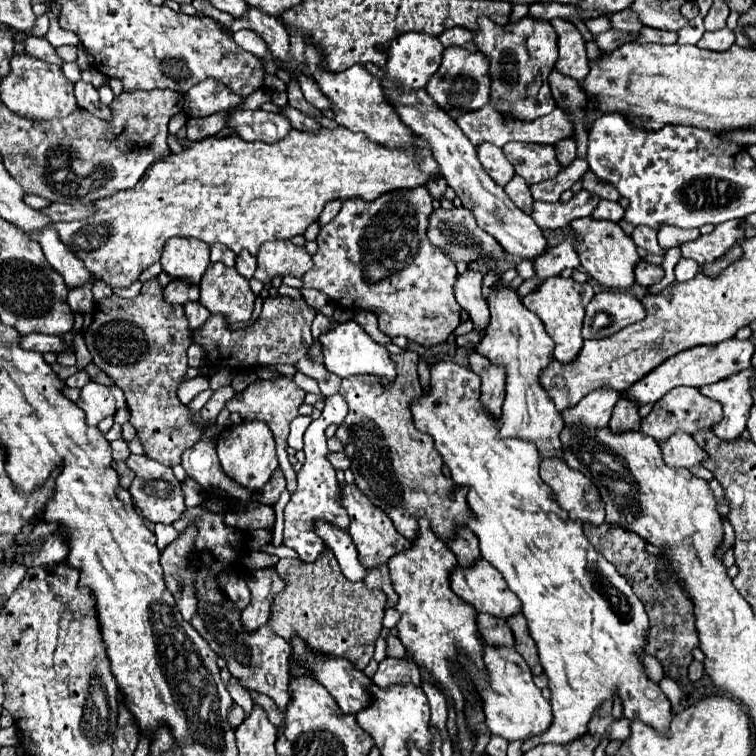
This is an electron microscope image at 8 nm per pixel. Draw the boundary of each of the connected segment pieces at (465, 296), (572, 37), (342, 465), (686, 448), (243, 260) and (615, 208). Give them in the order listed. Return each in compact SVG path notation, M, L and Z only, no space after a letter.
M469 270L467 274L459 274L455 284L455 298L459 306L469 314L475 332L485 332L489 326L489 306L483 296L483 274Z
M555 18L551 26L557 32L557 46L559 46L559 58L555 62L555 70L559 70L563 76L569 76L577 82L583 82L583 78L589 74L589 58L585 50L585 38L577 30L577 26L569 20Z
M329 452L327 454L327 460L333 464L335 470L347 470L349 468L349 458L343 454L343 452Z
M685 432L673 434L669 440L661 442L659 446L661 446L667 466L673 466L673 468L691 468L691 466L703 464L707 460L703 450Z
M243 250L239 256L237 256L237 262L235 262L235 268L241 276L245 276L247 280L253 278L253 272L255 272L255 266L257 266L257 260L255 256L251 256L247 250Z
M601 200L597 204L597 208L591 212L593 220L611 220L611 222L619 222L623 218L625 208L619 202L611 202L611 200Z

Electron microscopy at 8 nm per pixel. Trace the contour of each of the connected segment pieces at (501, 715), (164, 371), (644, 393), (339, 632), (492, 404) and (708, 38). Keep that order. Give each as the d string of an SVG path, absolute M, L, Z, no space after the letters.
M485 644L485 648L487 650L483 652L483 660L487 666L487 674L479 674L473 664L465 668L475 686L479 688L487 728L491 730L491 734L497 734L507 742L525 742L529 738L543 736L551 726L553 714L549 702L543 698L541 690L533 684L529 666L513 648L493 648L489 644Z
M157 278L143 282L141 294L133 300L121 300L117 296L105 298L103 302L97 302L99 308L95 308L93 324L85 332L87 348L93 356L93 362L119 386L127 398L127 408L131 412L131 424L137 430L145 454L149 458L155 458L157 462L165 466L177 466L181 464L181 454L195 446L199 442L203 428L195 422L195 412L191 412L185 404L181 404L177 396L177 388L185 382L187 372L187 348L191 344L191 332L187 318L183 314L183 306L169 306L163 302L163 290L157 282Z
M731 338L731 340L719 342L715 346L695 346L691 350L683 350L683 352L675 354L675 358L669 358L667 362L663 362L661 366L651 370L651 374L647 374L647 378L641 378L639 382L635 382L635 386L629 386L627 392L621 392L621 398L629 398L631 402L637 402L639 406L655 404L659 398L663 398L669 390L673 390L677 386L701 388L701 386L725 380L737 372L743 372L751 366L751 356L753 356L753 344L749 340Z
M329 548L311 564L281 558L275 564L275 570L279 578L285 580L285 588L275 596L269 618L271 630L281 634L287 642L293 642L293 638L299 636L311 650L347 658L355 668L363 670L373 658L375 640L383 626L385 594L381 590L369 590L363 582L349 582Z
M471 354L469 364L471 364L471 370L475 374L479 374L481 382L483 382L479 400L483 402L483 406L487 408L487 412L493 418L499 418L503 396L505 396L505 372L503 372L503 368L493 366L481 354Z
M721 28L717 32L705 32L703 38L697 42L699 48L707 48L707 50L715 50L715 52L723 52L729 46L733 46L735 42L735 34L729 28Z

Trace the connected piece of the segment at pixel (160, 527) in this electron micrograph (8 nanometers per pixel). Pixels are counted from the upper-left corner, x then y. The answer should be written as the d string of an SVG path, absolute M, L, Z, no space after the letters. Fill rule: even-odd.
M155 524L155 536L157 536L157 546L159 546L159 550L163 550L163 548L169 546L179 534L177 534L177 530L175 530L173 526L169 526L169 524Z

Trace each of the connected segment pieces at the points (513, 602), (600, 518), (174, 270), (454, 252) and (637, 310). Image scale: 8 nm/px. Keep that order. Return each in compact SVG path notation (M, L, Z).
M479 560L471 568L457 568L451 574L451 590L469 602L477 612L485 612L497 618L511 618L521 612L519 598L507 590L499 570Z
M559 458L541 460L541 480L553 488L555 500L569 512L571 520L601 526L605 522L605 506L599 490L579 470L571 470Z
M171 238L161 254L161 266L171 280L199 284L209 266L209 246L197 238Z
M459 206L459 208L437 208L431 212L429 218L429 228L427 228L427 238L431 244L435 244L439 250L443 250L455 264L457 262L465 262L471 264L475 260L479 260L481 256L493 256L495 260L503 260L505 258L505 250L499 246L499 242L495 242L495 238L491 238L491 234L487 234L485 230L479 230L473 214Z
M599 292L585 308L583 336L613 336L631 322L637 322L645 316L641 302L627 292Z

